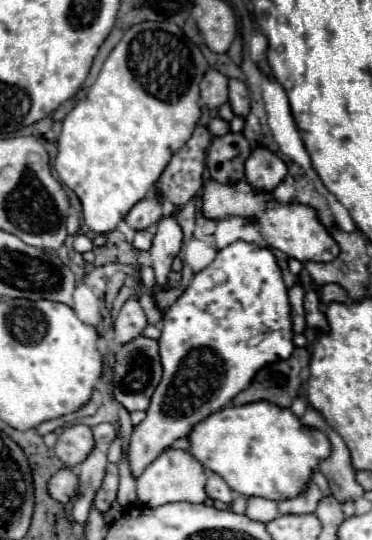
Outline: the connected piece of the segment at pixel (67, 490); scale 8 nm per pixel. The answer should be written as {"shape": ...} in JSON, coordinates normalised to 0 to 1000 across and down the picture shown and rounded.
{"shape":[[[164,867],[159,874],[148,874],[126,896],[132,919],[164,933],[185,930],[202,907],[207,907],[207,881],[185,867]]]}

